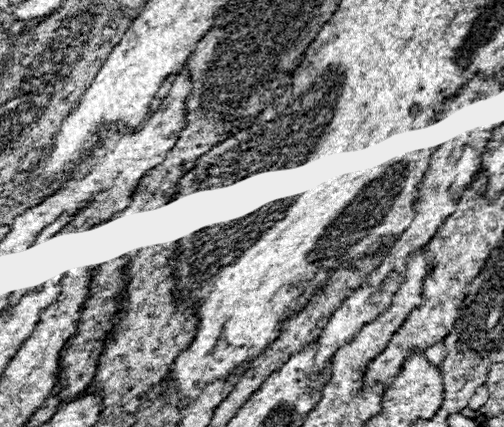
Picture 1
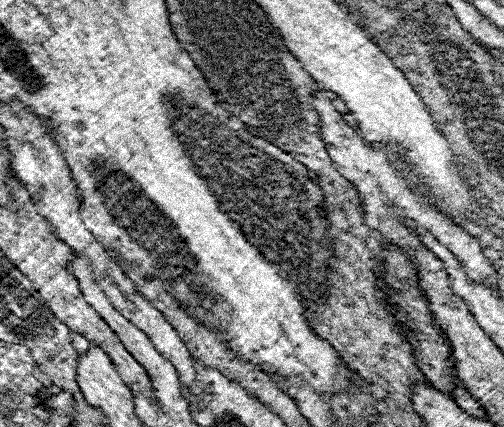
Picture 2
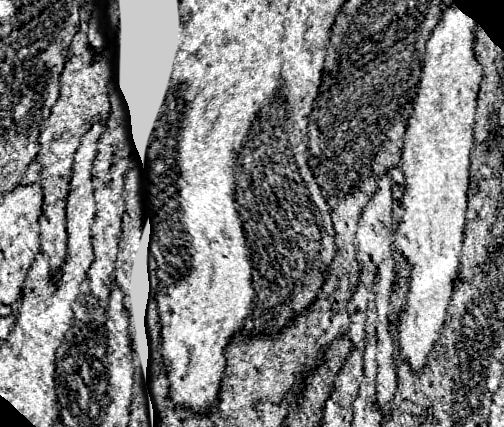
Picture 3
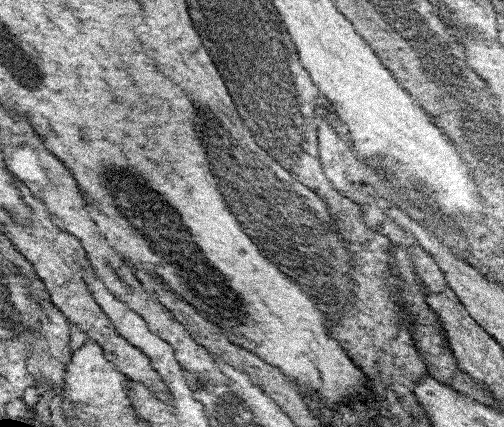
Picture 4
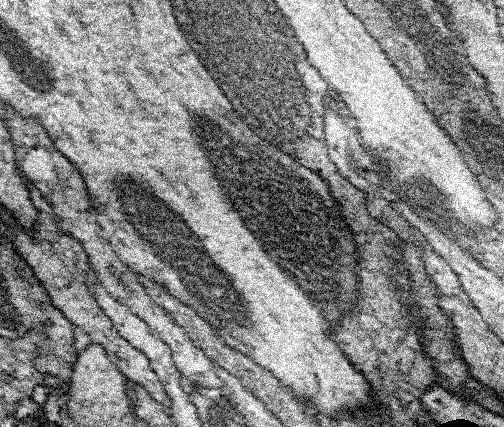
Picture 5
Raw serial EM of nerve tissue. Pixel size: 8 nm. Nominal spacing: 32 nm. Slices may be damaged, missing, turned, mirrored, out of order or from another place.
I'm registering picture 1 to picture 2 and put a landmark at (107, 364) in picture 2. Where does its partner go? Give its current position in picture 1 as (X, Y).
(408, 371)

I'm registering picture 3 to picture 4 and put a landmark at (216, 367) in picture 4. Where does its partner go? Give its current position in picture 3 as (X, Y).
(109, 300)

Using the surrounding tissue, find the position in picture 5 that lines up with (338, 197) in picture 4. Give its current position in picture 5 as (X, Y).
(341, 181)

